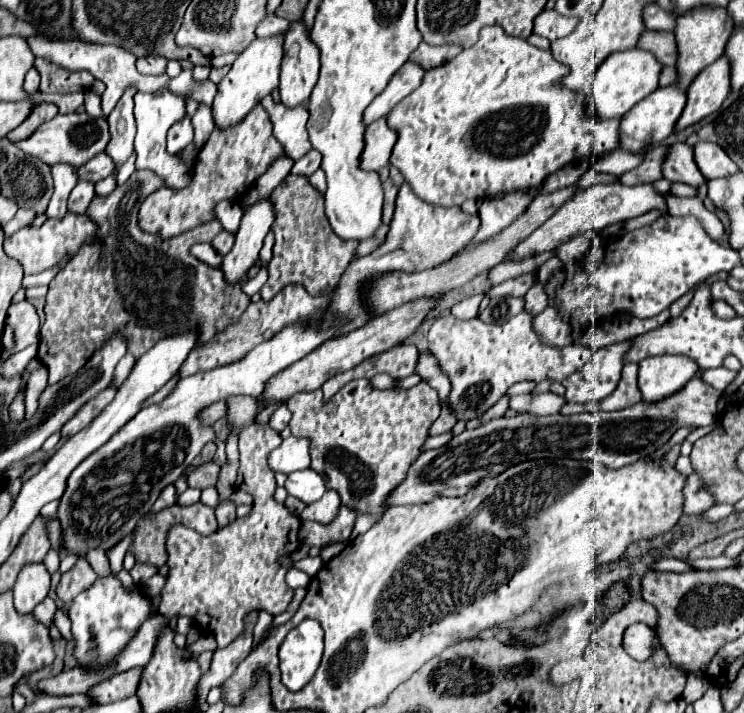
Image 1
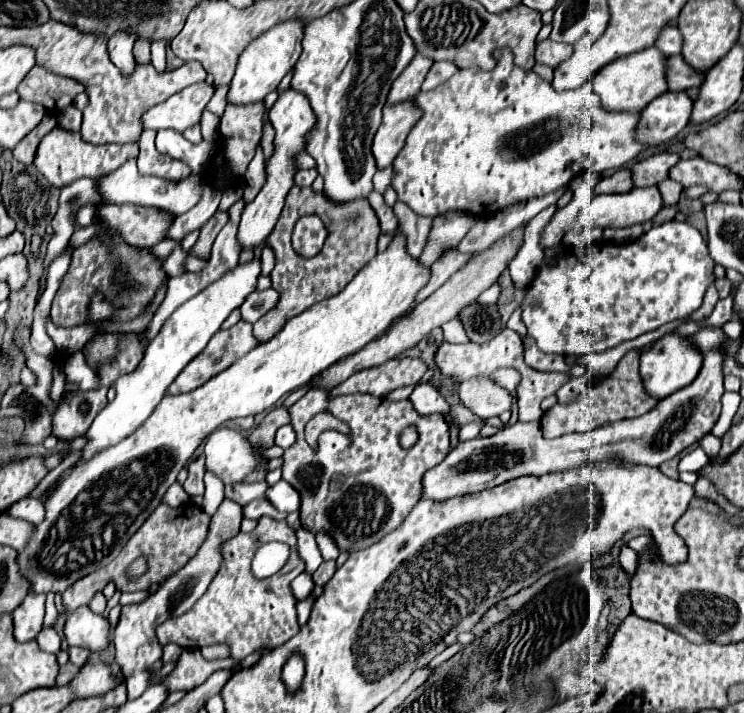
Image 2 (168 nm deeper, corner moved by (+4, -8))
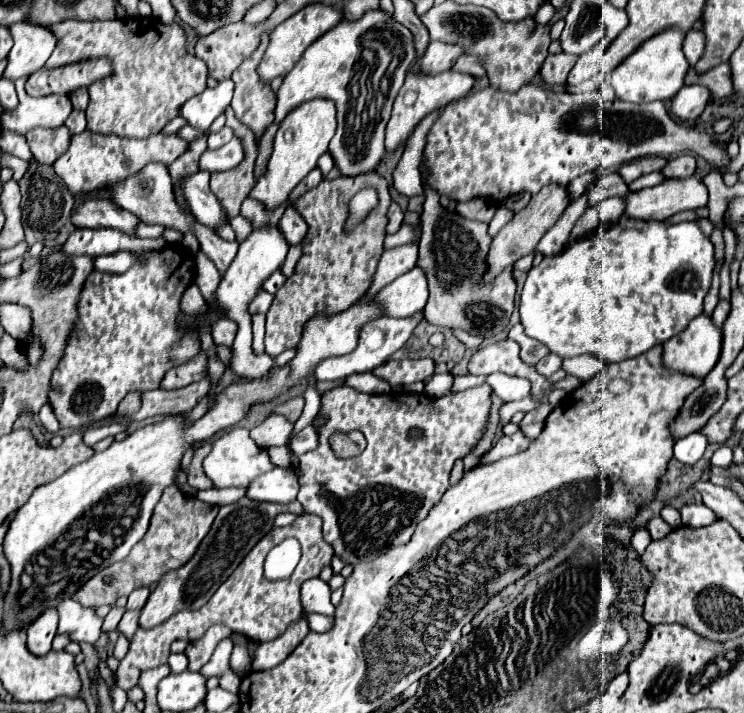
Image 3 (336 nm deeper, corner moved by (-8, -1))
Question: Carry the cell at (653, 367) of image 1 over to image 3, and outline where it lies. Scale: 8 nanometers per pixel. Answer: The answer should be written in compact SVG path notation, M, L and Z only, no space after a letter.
M702 312L688 324L688 328L680 336L676 336L676 338L668 340L668 344L664 344L662 358L664 358L664 366L670 370L704 378L716 366L716 362L720 358L720 350L722 350L722 328L714 326L712 318Z

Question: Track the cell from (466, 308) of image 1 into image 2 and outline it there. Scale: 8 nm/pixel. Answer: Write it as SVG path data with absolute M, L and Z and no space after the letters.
M458 317L444 323L442 329L444 329L444 339L448 339L450 343L466 343L468 341L466 329L464 329L464 325L462 325L462 321Z

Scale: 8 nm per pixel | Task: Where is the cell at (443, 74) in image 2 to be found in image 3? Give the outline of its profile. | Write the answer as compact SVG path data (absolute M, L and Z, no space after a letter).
M464 54L452 70L456 70L456 72L468 72L468 74L472 74L472 76L476 76L476 78L482 78L482 76L486 74L482 62L480 62L474 54L470 54L470 56Z

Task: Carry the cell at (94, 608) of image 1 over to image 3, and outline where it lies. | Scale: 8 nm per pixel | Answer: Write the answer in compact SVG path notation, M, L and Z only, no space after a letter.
M64 600L58 608L60 626L58 634L68 634L72 642L90 642L94 644L100 638L102 618L96 616L96 610L84 608L74 600Z

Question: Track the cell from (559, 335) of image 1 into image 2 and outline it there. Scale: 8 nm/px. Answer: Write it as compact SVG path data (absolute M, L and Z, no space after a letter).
M526 335L524 339L524 349L526 349L526 365L530 365L532 369L538 371L568 371L570 365L566 363L566 359L562 355L552 355L552 353L542 353L536 347L536 341Z

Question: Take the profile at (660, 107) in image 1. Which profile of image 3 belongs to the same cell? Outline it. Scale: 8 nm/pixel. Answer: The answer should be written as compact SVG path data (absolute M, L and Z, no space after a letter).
M694 84L694 86L684 86L674 98L672 98L672 114L678 120L690 122L696 120L702 110L706 108L708 100L710 100L710 90L702 84Z

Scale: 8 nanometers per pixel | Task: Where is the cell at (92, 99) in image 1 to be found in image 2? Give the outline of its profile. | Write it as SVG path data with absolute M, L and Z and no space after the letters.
M66 107L58 115L58 125L62 129L68 129L68 131L80 131L80 127L82 127L82 111L76 109L76 107Z

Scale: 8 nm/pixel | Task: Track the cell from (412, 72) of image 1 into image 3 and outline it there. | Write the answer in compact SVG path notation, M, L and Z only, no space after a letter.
M430 42L424 60L420 60L420 68L424 68L424 72L428 74L440 74L450 70L462 54L464 54L464 48L458 44Z

